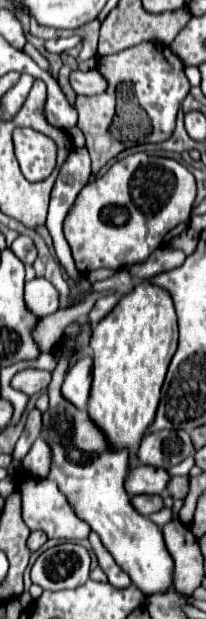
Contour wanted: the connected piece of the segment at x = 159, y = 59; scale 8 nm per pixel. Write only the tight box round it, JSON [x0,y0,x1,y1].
[76,43,190,175]

